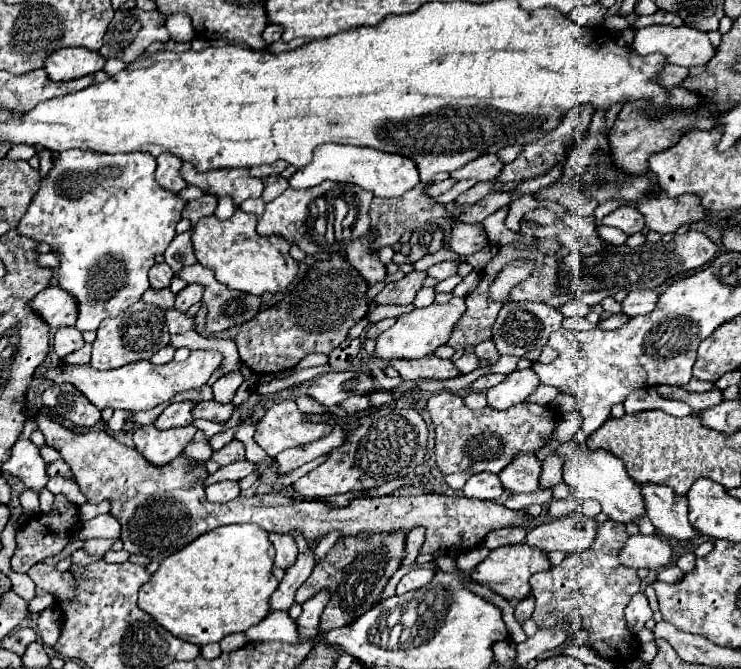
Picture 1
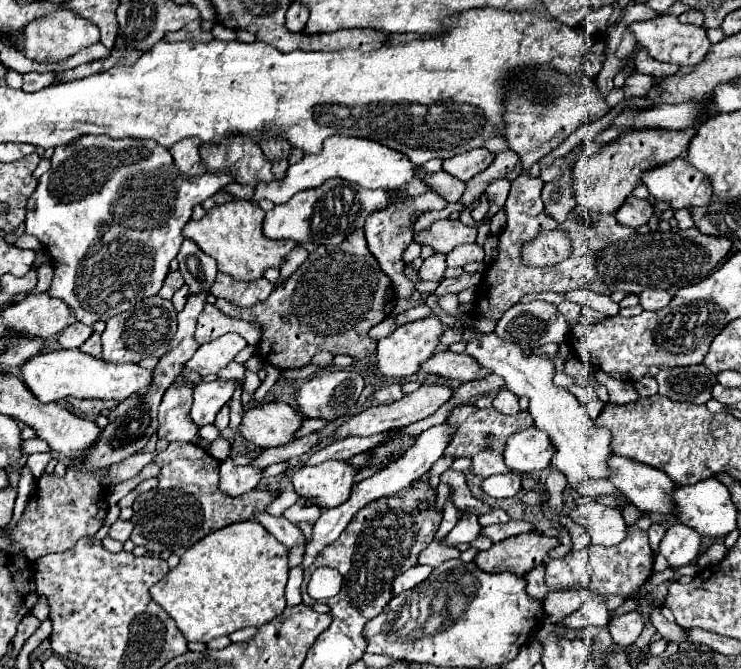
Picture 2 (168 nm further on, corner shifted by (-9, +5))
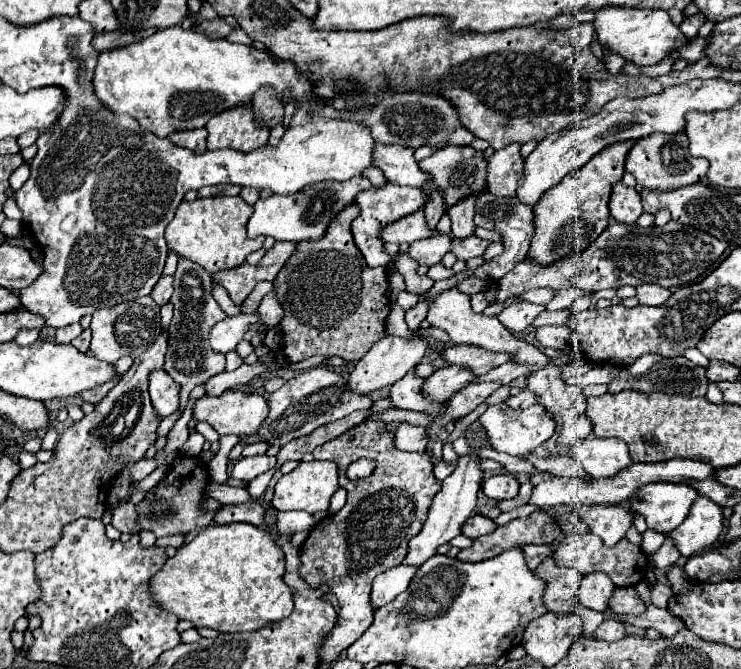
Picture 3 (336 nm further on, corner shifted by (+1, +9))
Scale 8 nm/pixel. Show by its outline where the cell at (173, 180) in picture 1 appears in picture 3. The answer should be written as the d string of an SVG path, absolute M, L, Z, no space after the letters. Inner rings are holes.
M196 129L196 131L180 131L176 135L170 135L168 139L176 145L176 147L184 147L190 151L196 151L198 155L206 151L206 129Z

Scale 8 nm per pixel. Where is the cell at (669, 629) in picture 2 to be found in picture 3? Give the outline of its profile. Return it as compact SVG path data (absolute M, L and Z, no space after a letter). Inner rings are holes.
M616 587L614 595L610 599L610 609L614 613L622 613L622 615L642 615L646 611L644 601L640 599L640 595L634 591L634 587Z

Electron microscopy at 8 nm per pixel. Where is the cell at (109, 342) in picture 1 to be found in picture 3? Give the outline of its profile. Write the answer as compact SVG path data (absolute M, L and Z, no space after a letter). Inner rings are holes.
M140 297L134 301L120 303L110 309L100 309L92 315L92 341L90 341L90 351L108 363L118 361L124 355L136 357L142 355L152 343L158 339L162 333L162 323L160 323L160 307L152 301L152 297Z

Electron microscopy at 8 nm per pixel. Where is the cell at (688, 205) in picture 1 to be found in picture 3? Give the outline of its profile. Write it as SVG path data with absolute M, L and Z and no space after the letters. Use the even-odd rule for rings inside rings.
M684 133L676 135L648 135L638 139L628 153L626 169L636 177L638 185L654 191L674 191L686 185L694 185L706 179L708 161L696 159L688 151L688 139Z

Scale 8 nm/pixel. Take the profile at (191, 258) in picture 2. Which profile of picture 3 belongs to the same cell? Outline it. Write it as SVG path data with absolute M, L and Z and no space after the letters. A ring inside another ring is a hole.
M180 257L178 267L174 273L174 295L172 295L172 305L174 305L174 317L170 323L170 339L168 339L168 355L164 363L164 371L182 387L182 399L188 403L188 395L196 385L206 383L212 375L224 371L224 355L214 353L208 347L208 335L210 329L226 319L226 313L220 309L220 305L212 299L212 277L204 267L196 265L190 259Z

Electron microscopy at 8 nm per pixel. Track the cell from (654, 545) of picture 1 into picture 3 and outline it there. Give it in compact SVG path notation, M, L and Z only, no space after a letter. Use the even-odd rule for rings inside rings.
M700 497L696 499L688 519L684 519L684 523L674 531L666 533L666 537L674 541L682 557L692 557L720 537L724 527L722 519L722 509L716 507L716 503L712 503L708 497Z

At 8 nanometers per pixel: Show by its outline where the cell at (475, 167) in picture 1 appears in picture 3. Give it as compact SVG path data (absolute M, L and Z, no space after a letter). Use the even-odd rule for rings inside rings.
M448 145L440 151L436 151L432 157L420 161L422 171L428 171L432 175L434 185L446 195L444 203L446 207L452 207L452 203L458 203L464 199L464 195L478 193L486 185L486 159L482 151L476 151L474 147L458 147L458 145Z

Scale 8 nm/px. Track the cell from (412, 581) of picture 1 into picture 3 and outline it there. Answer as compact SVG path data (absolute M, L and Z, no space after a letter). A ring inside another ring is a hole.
M398 565L380 573L372 585L372 605L380 607L384 603L390 603L396 595L406 591L414 573L416 567L412 565Z

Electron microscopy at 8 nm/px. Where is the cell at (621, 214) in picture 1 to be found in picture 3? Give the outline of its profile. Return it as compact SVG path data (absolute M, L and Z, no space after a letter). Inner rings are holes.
M616 183L612 187L608 207L610 207L612 219L626 225L636 223L636 219L642 215L642 203L640 203L638 191L632 187L626 187L624 183Z

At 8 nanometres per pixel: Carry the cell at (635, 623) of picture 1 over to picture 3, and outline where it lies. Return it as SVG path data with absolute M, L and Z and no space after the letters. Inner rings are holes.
M608 619L604 621L598 629L596 629L596 637L598 639L604 639L604 641L618 641L622 637L626 637L626 631L624 631L624 623L620 621L614 621L614 619Z

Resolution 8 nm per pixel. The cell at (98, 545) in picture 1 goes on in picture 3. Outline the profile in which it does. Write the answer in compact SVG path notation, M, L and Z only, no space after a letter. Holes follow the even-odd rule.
M122 501L122 503L116 507L116 511L114 511L112 525L114 525L120 533L136 533L138 527L136 527L136 509L134 509L134 505Z

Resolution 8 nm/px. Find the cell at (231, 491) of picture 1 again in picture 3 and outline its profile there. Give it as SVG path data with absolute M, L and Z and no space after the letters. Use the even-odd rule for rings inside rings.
M258 455L258 457L242 457L232 467L232 479L240 481L252 481L256 475L266 473L276 465L276 457Z

